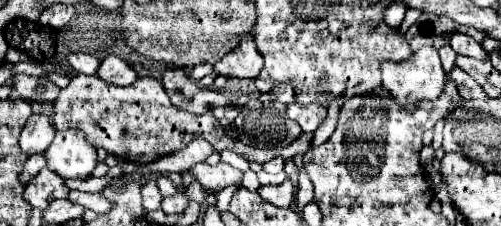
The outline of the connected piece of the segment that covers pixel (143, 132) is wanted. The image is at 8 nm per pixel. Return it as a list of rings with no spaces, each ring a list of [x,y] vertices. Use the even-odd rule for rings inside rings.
[[[78,73],[70,79],[70,85],[60,91],[52,107],[52,117],[58,131],[76,127],[86,133],[96,149],[104,147],[110,155],[134,163],[150,163],[172,155],[198,137],[206,139],[216,153],[232,149],[232,139],[212,113],[196,115],[174,109],[162,83],[152,77],[138,77],[128,87],[114,87],[96,75]]]

